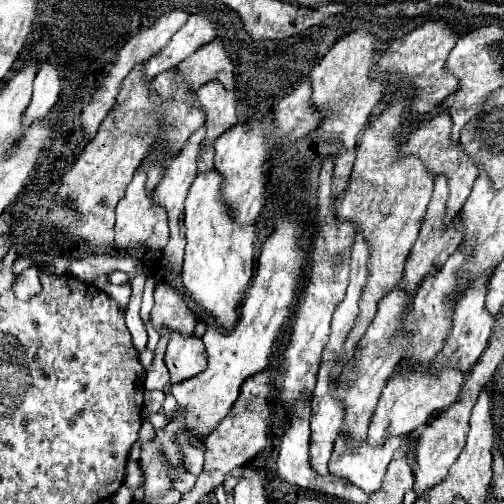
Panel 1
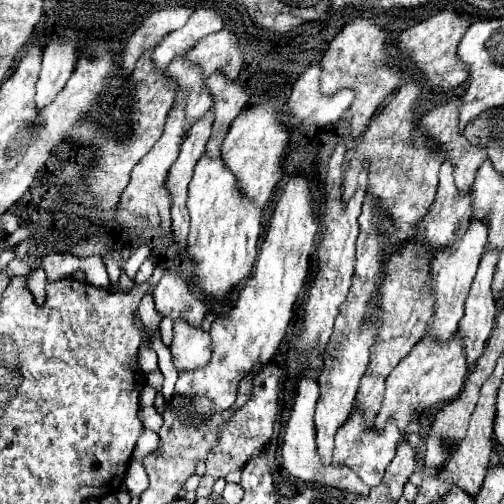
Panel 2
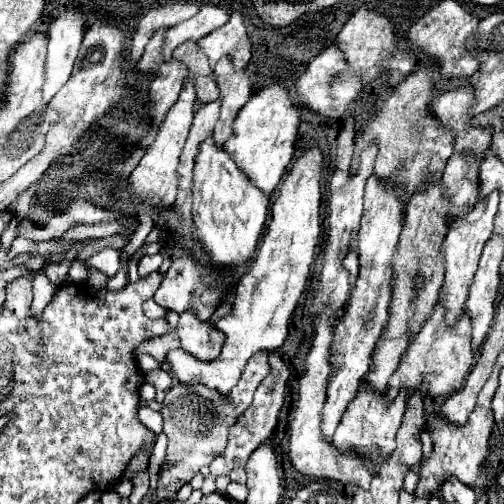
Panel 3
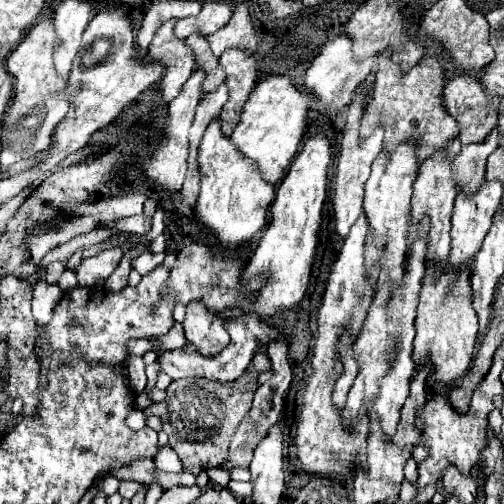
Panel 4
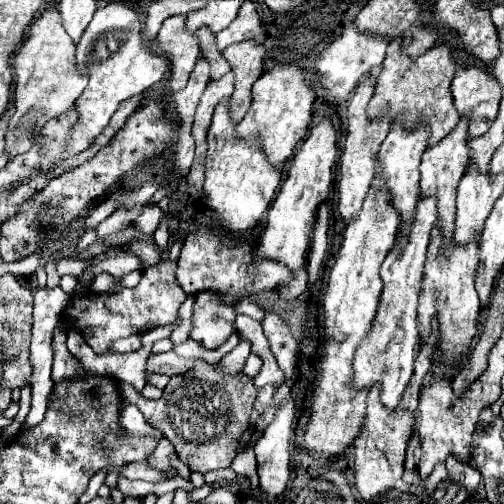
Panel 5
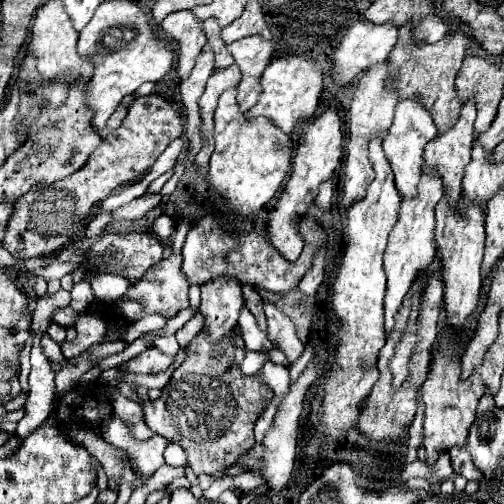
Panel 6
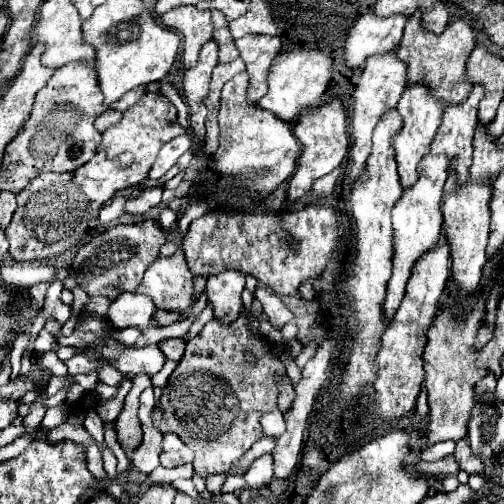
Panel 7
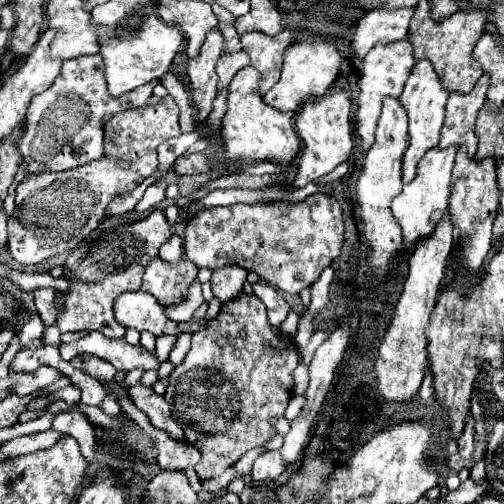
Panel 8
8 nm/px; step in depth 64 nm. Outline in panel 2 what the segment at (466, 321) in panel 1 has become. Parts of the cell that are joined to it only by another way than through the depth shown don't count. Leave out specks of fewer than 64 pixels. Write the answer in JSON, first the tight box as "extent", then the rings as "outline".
{"extent":[458,250,500,364],"outline":[[[500,250],[484,252],[478,274],[470,288],[470,296],[466,300],[464,316],[458,326],[458,330],[466,342],[466,352],[468,352],[470,364],[474,364],[480,358],[480,354],[486,346],[486,340],[492,332],[492,326],[494,326],[496,302],[494,302],[494,294],[492,294],[492,278],[494,278],[498,258],[500,258]]]}

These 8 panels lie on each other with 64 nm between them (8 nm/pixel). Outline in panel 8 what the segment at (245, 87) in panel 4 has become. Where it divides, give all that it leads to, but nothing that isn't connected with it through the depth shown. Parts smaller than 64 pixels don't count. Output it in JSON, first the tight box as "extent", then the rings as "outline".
{"extent":[242,28,294,94],"outline":[[[288,28],[276,36],[268,36],[262,32],[242,34],[242,48],[250,56],[250,66],[260,70],[262,74],[260,94],[266,94],[280,78],[284,52],[292,44],[292,40],[294,40],[294,32]]]}

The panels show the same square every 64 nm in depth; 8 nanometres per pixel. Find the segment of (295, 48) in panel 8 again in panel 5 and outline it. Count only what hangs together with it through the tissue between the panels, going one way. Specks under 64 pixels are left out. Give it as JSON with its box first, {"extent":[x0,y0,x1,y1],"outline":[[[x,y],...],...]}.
{"extent":[236,64,316,166],"outline":[[[276,64],[264,72],[252,88],[252,106],[236,132],[242,140],[258,138],[272,164],[282,166],[294,154],[298,142],[306,136],[312,122],[312,106],[316,102],[314,88],[308,84],[308,72],[296,64]]]}

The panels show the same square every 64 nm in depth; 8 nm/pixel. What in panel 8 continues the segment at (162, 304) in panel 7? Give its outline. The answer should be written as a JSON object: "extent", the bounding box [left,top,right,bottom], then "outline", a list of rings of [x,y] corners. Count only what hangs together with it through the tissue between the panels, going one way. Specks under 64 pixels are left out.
{"extent":[142,258,196,306],"outline":[[[154,258],[146,266],[142,290],[154,294],[162,306],[170,306],[188,296],[188,286],[196,280],[196,274],[196,264],[186,258],[182,258],[178,264],[168,264],[160,258]]]}

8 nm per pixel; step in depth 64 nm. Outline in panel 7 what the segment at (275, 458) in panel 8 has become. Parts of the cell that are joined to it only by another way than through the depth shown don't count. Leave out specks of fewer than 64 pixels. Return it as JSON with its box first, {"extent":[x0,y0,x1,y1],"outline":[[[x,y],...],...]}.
{"extent":[243,453,273,488],"outline":[[[267,453],[257,458],[243,477],[248,488],[262,488],[272,481],[273,475],[273,458]]]}

